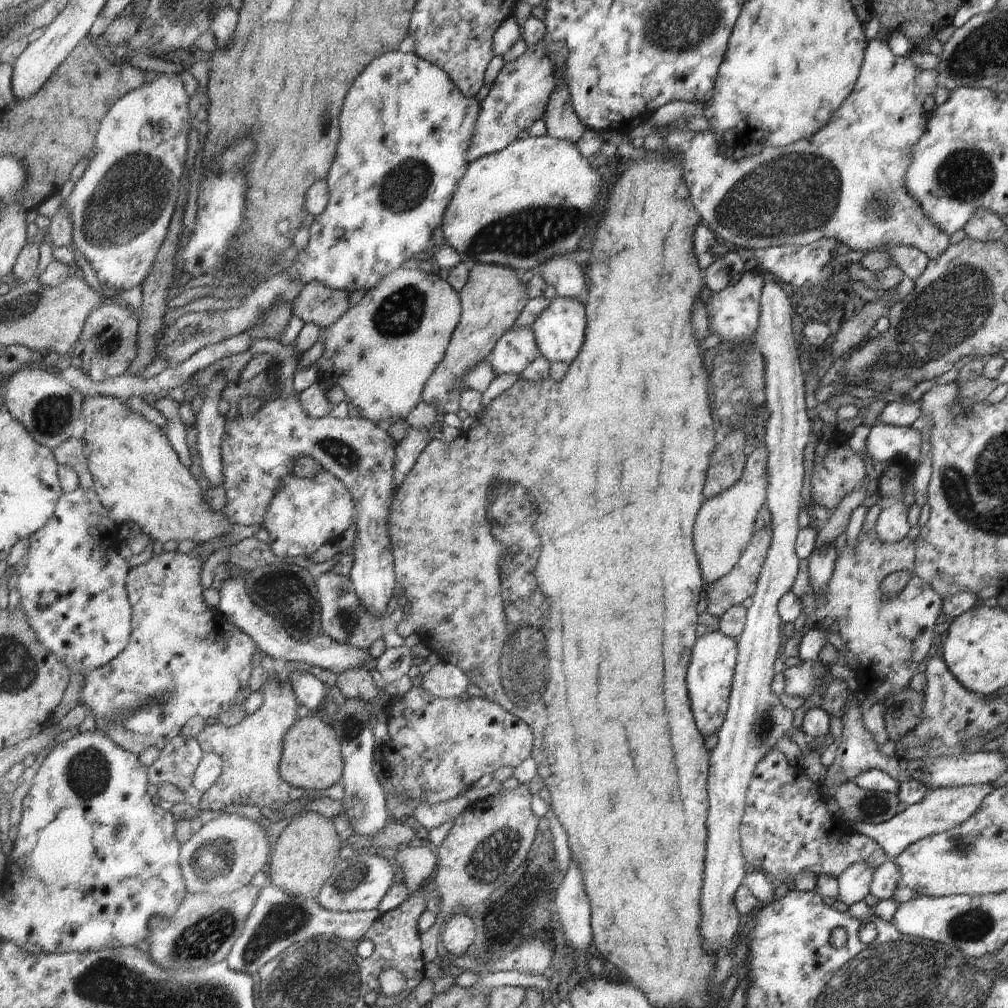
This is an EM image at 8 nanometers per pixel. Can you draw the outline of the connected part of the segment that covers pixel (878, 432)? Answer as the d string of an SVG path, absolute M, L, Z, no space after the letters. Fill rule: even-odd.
M876 422L869 430L863 457L884 464L890 460L901 460L905 465L905 474L912 480L916 463L920 460L921 445L921 436L917 430L904 425L897 427Z

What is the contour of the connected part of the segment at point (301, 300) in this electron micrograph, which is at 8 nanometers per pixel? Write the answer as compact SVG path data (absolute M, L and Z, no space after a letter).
M310 283L294 301L294 314L303 322L314 323L323 330L336 324L351 309L348 295L346 291Z

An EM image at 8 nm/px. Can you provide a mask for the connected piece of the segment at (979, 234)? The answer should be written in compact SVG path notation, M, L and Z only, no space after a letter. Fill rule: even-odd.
M978 209L963 228L968 240L988 242L1000 241L1006 234L1006 227L995 214Z

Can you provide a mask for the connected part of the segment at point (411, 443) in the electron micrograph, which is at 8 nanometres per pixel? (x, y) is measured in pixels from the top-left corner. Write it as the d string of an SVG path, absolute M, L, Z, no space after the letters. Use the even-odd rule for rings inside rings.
M442 418L440 424L436 425L431 431L419 431L410 428L408 438L396 449L396 460L394 468L395 476L395 492L401 489L405 483L407 476L414 470L418 457L426 450L426 447L436 438L439 438L440 427L443 423Z

